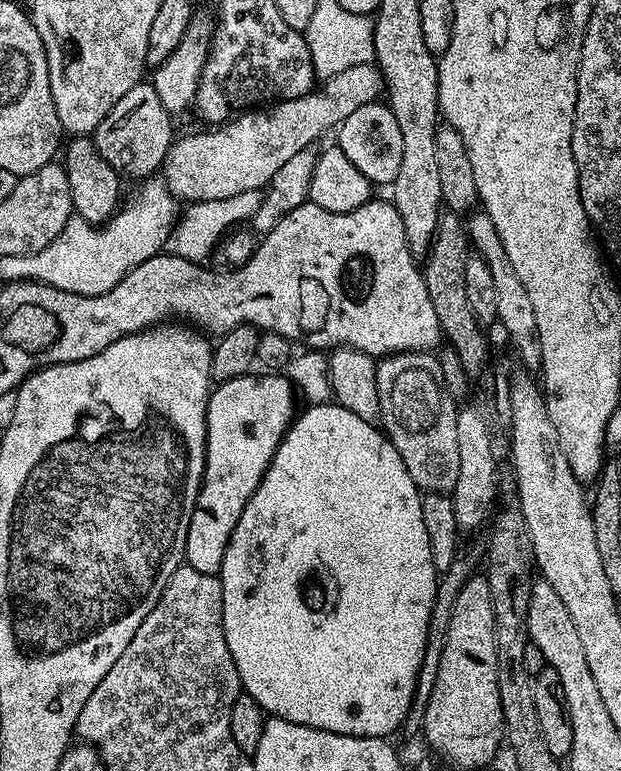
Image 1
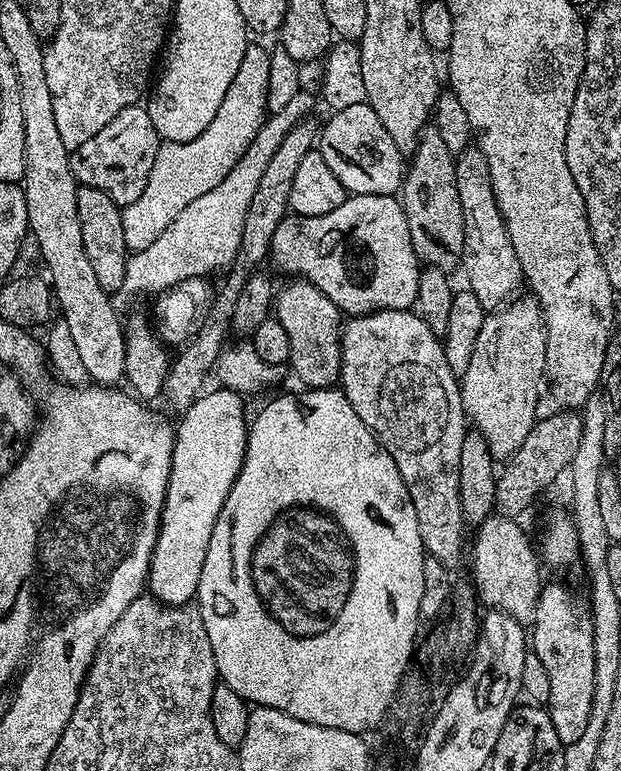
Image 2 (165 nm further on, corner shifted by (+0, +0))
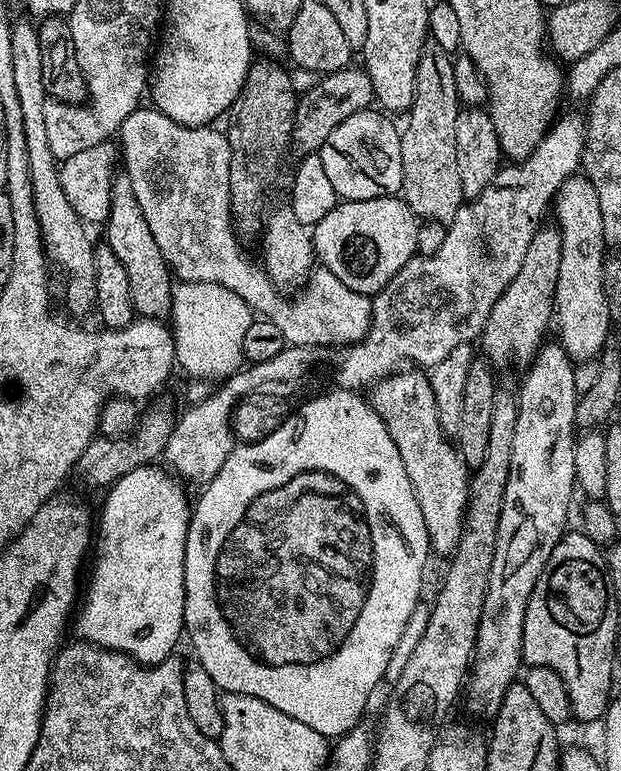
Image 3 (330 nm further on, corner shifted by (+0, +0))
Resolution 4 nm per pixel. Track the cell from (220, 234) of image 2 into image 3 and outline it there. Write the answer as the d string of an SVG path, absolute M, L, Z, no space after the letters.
M189 280L177 283L172 289L170 322L174 327L179 371L189 372L189 377L209 382L223 382L240 371L245 363L242 338L246 334L246 323L236 324L236 308L244 307L242 298L221 284Z

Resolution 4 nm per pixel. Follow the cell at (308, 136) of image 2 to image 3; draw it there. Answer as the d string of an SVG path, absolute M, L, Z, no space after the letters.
M349 66L323 75L311 90L297 99L292 122L291 151L298 156L319 153L335 126L354 113L367 111L374 101L373 86L363 67Z

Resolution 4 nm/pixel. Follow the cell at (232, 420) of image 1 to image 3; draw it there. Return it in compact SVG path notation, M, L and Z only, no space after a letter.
M155 463L143 464L134 470L130 470L130 474L122 474L122 478L118 478L103 493L104 505L101 506L100 512L98 508L98 527L94 532L94 556L96 552L96 561L91 561L90 572L92 568L92 577L87 577L86 591L82 596L82 603L79 605L78 611L74 616L74 628L76 624L76 632L81 641L96 644L100 648L109 648L115 652L124 652L139 664L160 664L163 660L169 659L173 655L172 652L176 648L176 643L182 640L186 629L184 627L184 567L186 566L186 538L188 537L188 522L192 518L192 508L190 500L188 504L188 496L184 493L185 485L167 467L157 466Z

